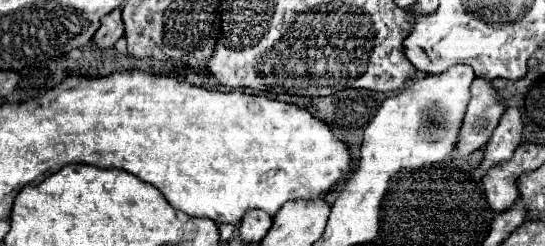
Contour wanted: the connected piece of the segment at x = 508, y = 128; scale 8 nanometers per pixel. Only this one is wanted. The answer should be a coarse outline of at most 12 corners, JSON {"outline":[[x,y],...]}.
{"outline":[[509,108],[485,146],[475,170],[481,180],[489,166],[513,156],[523,138],[523,120]]}

